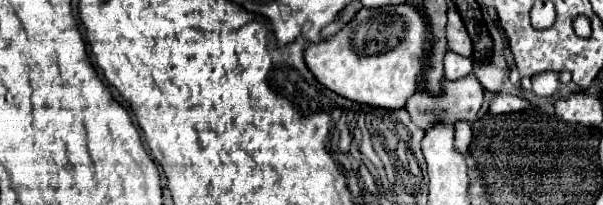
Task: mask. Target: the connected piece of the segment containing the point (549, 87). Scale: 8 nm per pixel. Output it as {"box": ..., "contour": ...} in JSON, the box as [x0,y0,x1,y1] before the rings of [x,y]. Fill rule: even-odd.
{"box":[532,72,560,98],"contour":[[[544,72],[544,74],[538,74],[532,78],[532,90],[544,98],[550,98],[558,90],[558,84],[560,82],[558,82],[556,72]]]}

